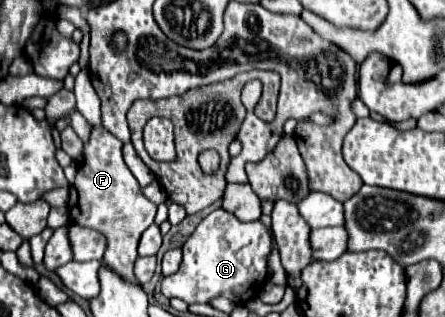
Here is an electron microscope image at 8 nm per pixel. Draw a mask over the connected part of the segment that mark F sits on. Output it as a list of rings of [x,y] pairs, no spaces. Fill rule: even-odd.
[[[105,127],[91,129],[89,141],[83,145],[83,165],[77,169],[75,183],[71,185],[69,215],[73,223],[103,233],[107,239],[103,257],[107,266],[127,281],[137,283],[133,275],[133,263],[137,259],[139,237],[153,223],[157,205],[141,195],[137,179],[133,173],[129,173],[129,169],[125,169],[121,147],[123,143]]]

